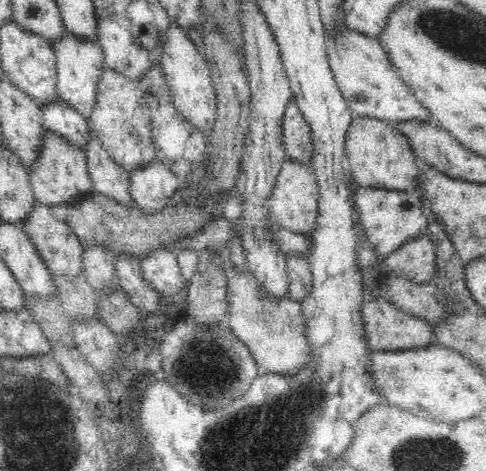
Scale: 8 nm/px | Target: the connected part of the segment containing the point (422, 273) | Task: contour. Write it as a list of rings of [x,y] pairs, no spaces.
[[[426,233],[405,241],[399,249],[396,249],[385,258],[388,268],[397,275],[406,279],[413,279],[417,284],[427,284],[433,280],[433,275],[435,275],[435,257],[437,257],[435,246]]]

